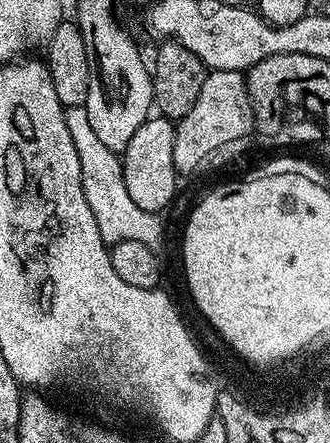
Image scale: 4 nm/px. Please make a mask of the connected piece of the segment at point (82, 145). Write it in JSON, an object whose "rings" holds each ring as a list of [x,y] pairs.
{"rings":[[[71,107],[66,110],[67,122],[71,128],[73,147],[77,147],[77,159],[81,159],[81,183],[85,189],[85,199],[89,199],[89,208],[93,211],[93,219],[97,219],[97,227],[101,231],[101,239],[108,246],[121,243],[125,239],[137,239],[137,243],[158,246],[163,237],[163,217],[158,213],[141,211],[129,191],[123,178],[123,163],[120,154],[109,151],[101,139],[97,139],[89,124],[86,108]]]}

